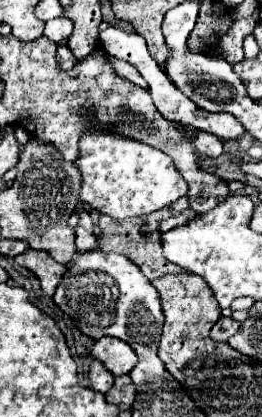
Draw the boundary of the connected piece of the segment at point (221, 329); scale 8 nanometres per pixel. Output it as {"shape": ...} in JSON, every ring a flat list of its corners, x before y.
{"shape":[[221,316,221,318,215,322,215,326,211,328,211,340,215,340,215,342,227,342,239,328,241,328,239,322,235,322,233,318]]}

